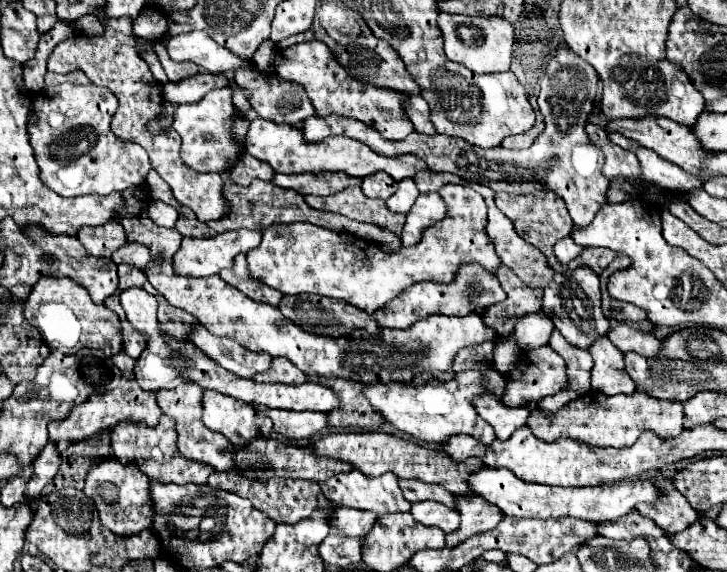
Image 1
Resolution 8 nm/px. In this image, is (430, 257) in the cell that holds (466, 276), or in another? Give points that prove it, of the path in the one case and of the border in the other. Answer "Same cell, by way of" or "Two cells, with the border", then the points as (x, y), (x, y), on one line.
Two cells, with the border (436, 283), (444, 285), (453, 282), (454, 278), (457, 276), (457, 271), (463, 265), (478, 263), (483, 269), (485, 269)

